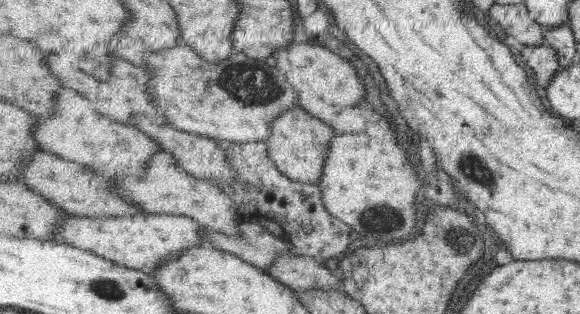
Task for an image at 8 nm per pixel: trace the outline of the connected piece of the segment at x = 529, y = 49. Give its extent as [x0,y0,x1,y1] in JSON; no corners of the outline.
[519,43,559,89]

